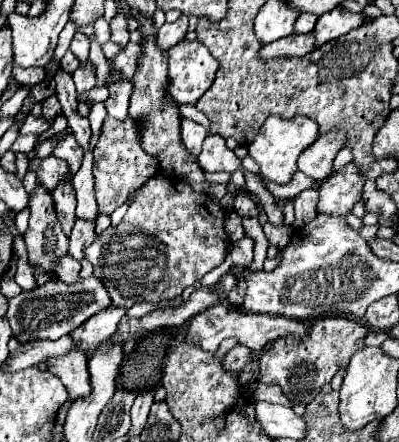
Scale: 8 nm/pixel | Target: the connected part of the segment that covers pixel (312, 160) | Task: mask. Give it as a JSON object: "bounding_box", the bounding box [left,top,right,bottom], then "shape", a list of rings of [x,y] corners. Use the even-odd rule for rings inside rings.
{"bounding_box":[299,130,347,182],"shape":[[[331,130],[315,140],[311,148],[303,150],[299,156],[299,170],[321,182],[333,172],[333,160],[337,152],[347,144],[347,136],[343,130]]]}

